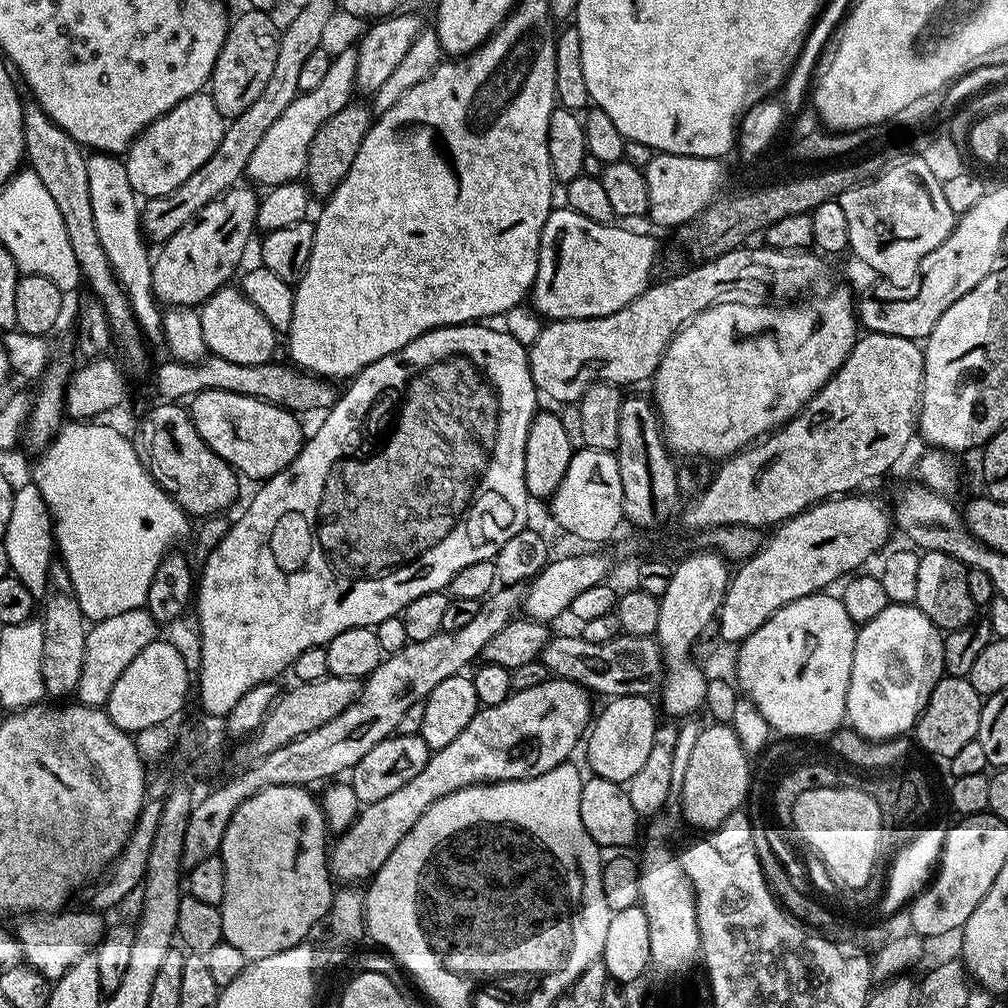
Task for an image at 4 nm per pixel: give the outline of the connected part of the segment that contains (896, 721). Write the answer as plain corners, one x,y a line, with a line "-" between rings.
889,602
878,618
859,625
856,633
844,706
847,723
860,736
871,740
890,740
911,733
928,705
934,686
944,675
944,636
941,629
930,622
930,618
926,618
915,604

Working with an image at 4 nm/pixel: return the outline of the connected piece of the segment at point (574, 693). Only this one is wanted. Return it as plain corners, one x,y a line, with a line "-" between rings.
549,678
538,686
530,686
530,690
513,691
497,707
481,707
458,738
429,757
421,774
389,797
365,805
357,813
354,823
336,838
329,851
329,871
333,877
344,884
371,879
426,809
458,789
484,783
532,780
567,763
569,755
589,731
594,716
588,698
589,693
582,685

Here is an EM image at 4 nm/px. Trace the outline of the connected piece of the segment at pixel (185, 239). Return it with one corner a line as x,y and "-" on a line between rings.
237,186
223,192
214,202
202,206
178,234
174,234
169,240
163,241
160,253
155,253
152,261
152,289
156,299
161,305
168,308
196,308
210,299
216,291
225,287
232,275
237,275
236,267
240,264
240,259
244,256
244,251
248,248
248,239
252,232
257,231
256,227
256,205
258,203
258,192
255,187

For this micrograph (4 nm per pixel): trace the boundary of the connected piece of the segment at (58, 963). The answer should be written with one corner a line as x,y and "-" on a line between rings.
61,910
55,914
28,914
17,928
14,939
22,946
22,954
29,968
38,970
50,982
62,978
66,970
78,958
91,953
106,935
106,923
99,911
68,912

